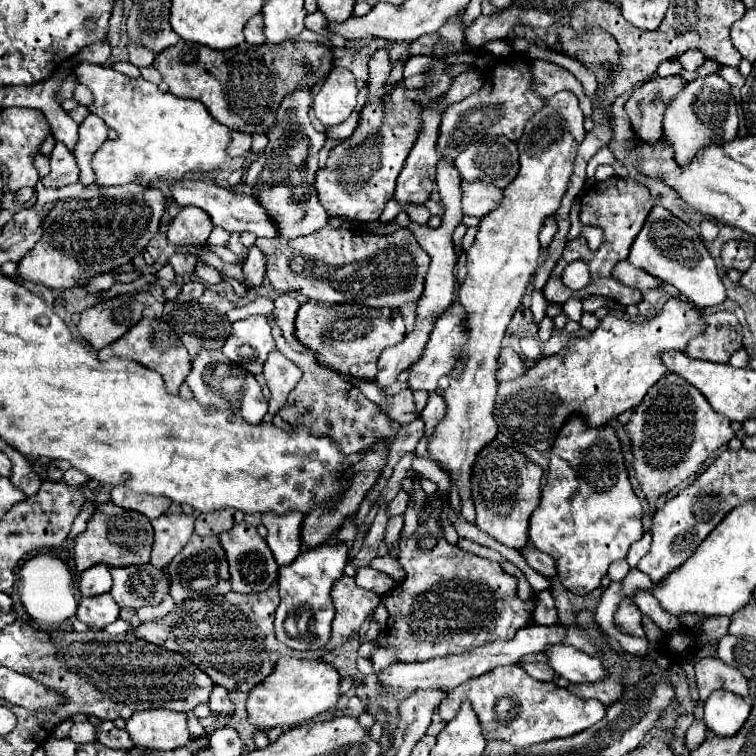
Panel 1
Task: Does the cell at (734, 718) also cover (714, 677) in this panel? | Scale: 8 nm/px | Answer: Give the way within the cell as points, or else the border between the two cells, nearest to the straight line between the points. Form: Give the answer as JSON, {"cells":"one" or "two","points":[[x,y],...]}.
{"cells":"two","points":[[704,720],[705,702],[714,691],[723,689],[738,694],[740,697],[749,698]]}

